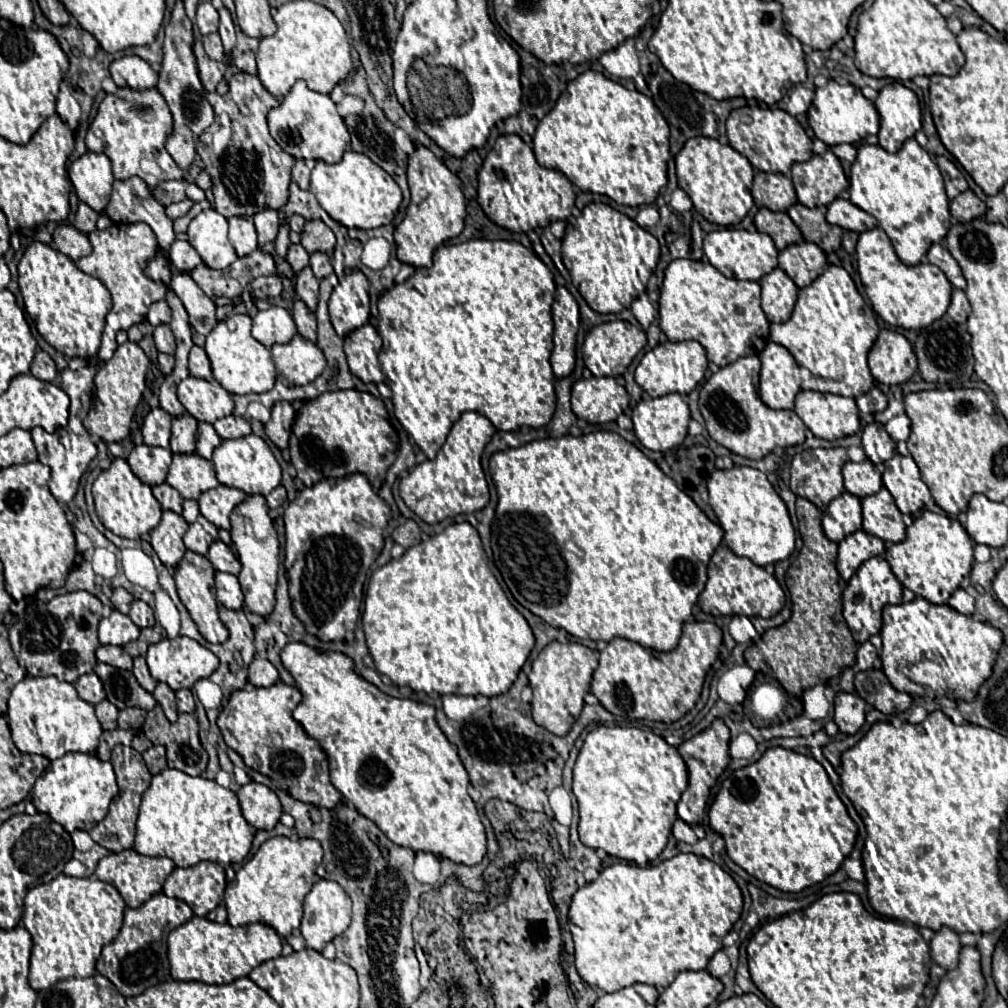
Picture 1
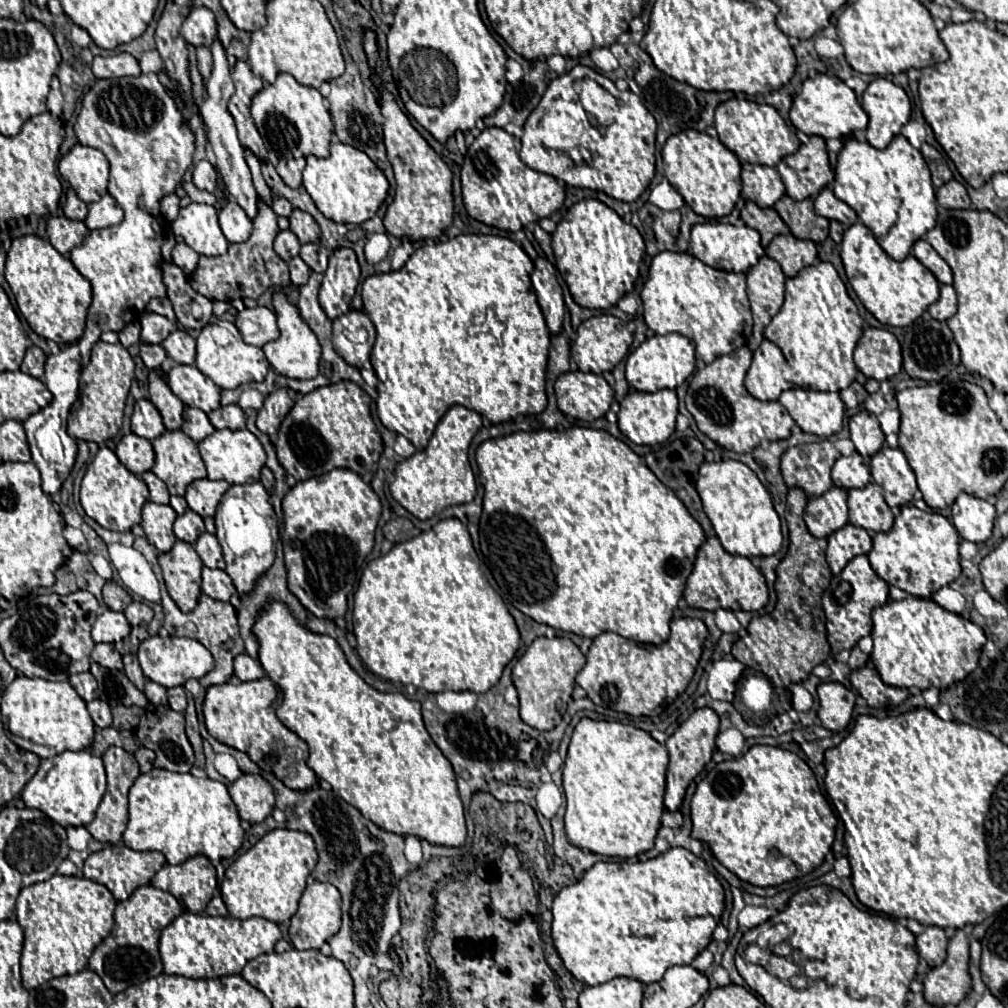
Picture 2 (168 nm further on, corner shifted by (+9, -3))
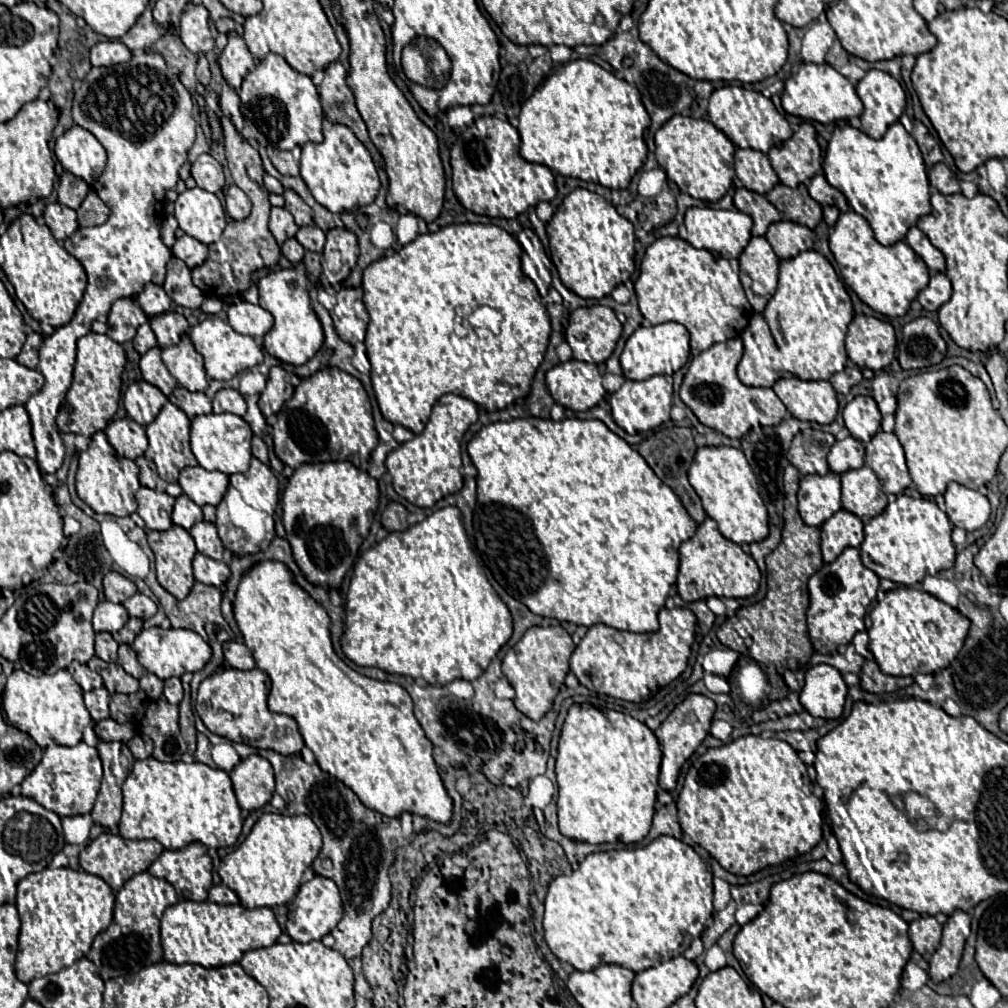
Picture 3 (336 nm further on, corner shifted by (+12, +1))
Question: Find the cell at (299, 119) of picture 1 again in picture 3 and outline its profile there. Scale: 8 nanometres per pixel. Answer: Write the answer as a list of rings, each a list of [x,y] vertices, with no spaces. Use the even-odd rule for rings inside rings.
[[[268,53],[264,61],[250,71],[242,83],[240,93],[242,105],[240,111],[244,115],[246,127],[244,137],[256,139],[262,147],[274,147],[282,151],[290,151],[294,147],[302,147],[310,141],[322,141],[322,123],[324,113],[318,97],[318,89],[314,87],[308,75],[294,71],[284,57],[276,53]]]

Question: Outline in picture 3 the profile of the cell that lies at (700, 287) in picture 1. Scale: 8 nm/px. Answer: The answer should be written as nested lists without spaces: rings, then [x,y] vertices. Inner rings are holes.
[[[660,237],[646,249],[646,255],[640,265],[640,277],[634,285],[634,291],[638,295],[640,313],[652,325],[676,321],[688,329],[694,355],[710,349],[714,343],[728,341],[742,335],[742,329],[746,329],[752,317],[752,307],[744,295],[744,289],[738,277],[738,261],[736,259],[728,261],[712,255],[710,251],[696,249],[680,237]]]

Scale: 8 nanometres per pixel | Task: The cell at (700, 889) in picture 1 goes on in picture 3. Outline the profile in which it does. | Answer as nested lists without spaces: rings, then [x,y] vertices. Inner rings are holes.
[[[662,835],[662,837],[654,839],[650,845],[640,847],[640,849],[612,849],[612,851],[602,851],[602,853],[588,855],[580,863],[580,867],[576,871],[572,871],[570,877],[568,875],[560,875],[550,883],[544,907],[546,907],[546,913],[544,913],[544,939],[546,939],[548,947],[550,947],[550,951],[560,961],[570,963],[578,971],[590,971],[590,969],[596,969],[598,965],[614,963],[614,965],[626,967],[626,969],[630,969],[634,973],[640,973],[644,969],[650,969],[654,965],[660,965],[660,963],[664,963],[668,959],[674,959],[674,957],[682,955],[690,947],[692,939],[700,937],[700,933],[706,927],[706,921],[714,913],[714,909],[712,909],[712,871],[708,869],[708,865],[702,861],[702,857],[690,845],[686,845],[686,843],[682,843],[682,841],[674,839],[674,837]]]

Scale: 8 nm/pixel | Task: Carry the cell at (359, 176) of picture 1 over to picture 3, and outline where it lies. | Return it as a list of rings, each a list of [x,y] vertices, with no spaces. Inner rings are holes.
[[[324,125],[322,143],[306,143],[302,147],[300,175],[308,185],[312,197],[332,213],[354,213],[376,199],[380,189],[380,179],[368,149],[356,139],[356,135],[346,125]]]

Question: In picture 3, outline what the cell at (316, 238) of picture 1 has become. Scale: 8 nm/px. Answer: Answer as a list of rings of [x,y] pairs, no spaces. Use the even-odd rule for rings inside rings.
[[[290,189],[284,191],[284,201],[286,201],[286,209],[292,213],[294,221],[298,227],[306,227],[306,225],[312,225],[312,211],[310,207]]]

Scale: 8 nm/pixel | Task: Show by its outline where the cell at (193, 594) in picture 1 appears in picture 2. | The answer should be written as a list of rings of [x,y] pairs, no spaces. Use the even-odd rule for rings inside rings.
[[[177,541],[171,551],[159,553],[159,565],[163,569],[165,587],[171,599],[181,611],[195,609],[201,595],[201,557],[195,547],[185,541]]]

